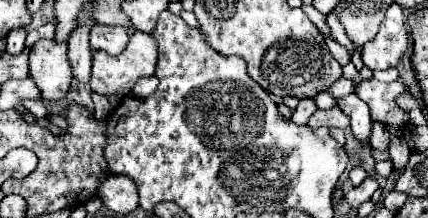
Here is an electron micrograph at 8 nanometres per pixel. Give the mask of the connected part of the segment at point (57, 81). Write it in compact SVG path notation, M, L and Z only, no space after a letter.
M40 39L30 49L30 77L38 83L44 99L64 99L72 81L68 45Z

